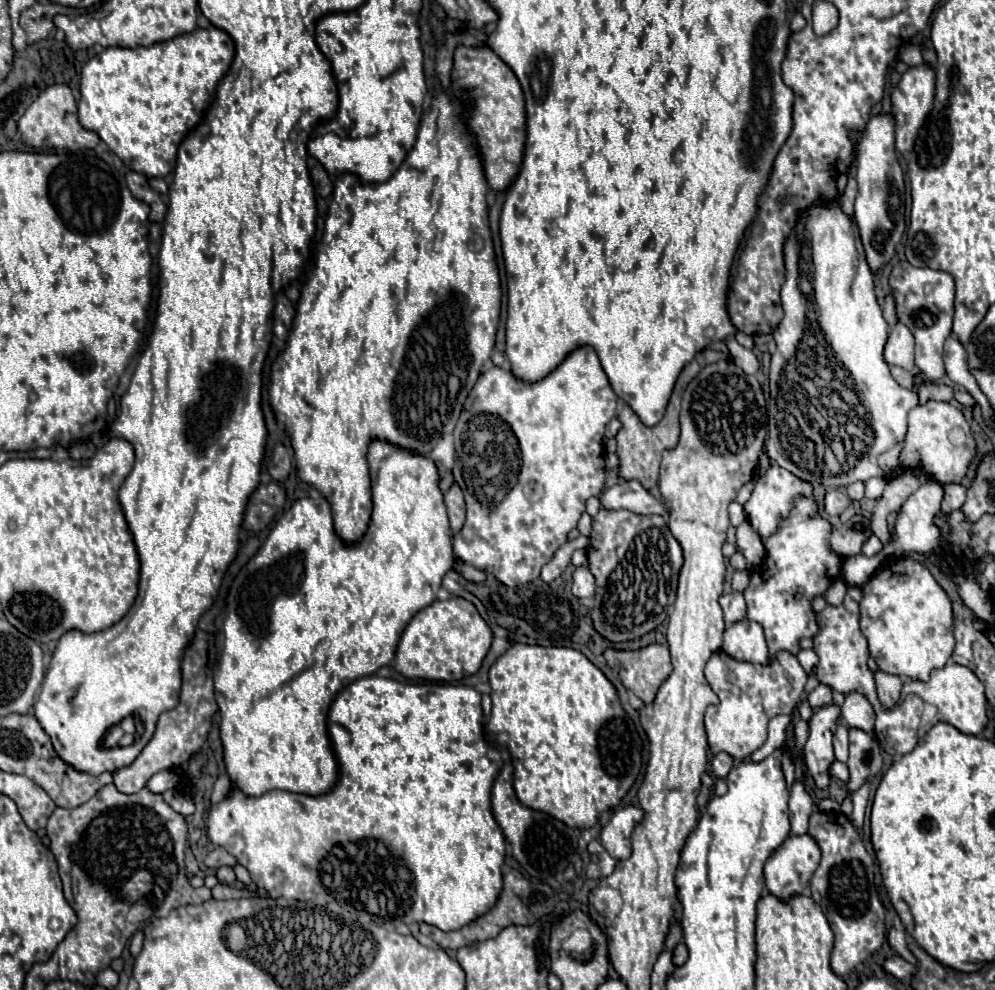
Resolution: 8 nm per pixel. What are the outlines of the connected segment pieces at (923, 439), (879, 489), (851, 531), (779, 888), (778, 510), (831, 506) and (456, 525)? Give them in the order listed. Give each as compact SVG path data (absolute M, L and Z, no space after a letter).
M927 402L909 412L909 430L903 450L903 468L919 468L939 482L961 482L977 454L977 442L963 418L963 412L949 402Z
M871 478L865 482L865 498L881 498L883 496L883 490L885 490L885 480L879 480L879 478Z
M855 514L851 520L841 524L839 528L833 528L829 536L831 550L843 560L849 556L859 556L865 540L871 536L871 526L865 516Z
M803 834L803 836L789 836L783 846L767 860L765 864L765 886L767 892L781 898L783 902L789 900L789 896L797 896L803 894L809 886L809 880L813 876L813 872L817 870L821 860L821 852L819 846L815 844L815 840L811 840L811 836Z
M771 466L765 474L761 474L755 482L755 488L751 492L751 498L745 502L745 514L749 524L753 526L753 530L761 536L761 540L767 540L769 536L773 536L781 524L783 518L789 516L789 512L795 506L797 498L811 498L813 496L813 486L805 480L799 480L795 474L779 468L779 466Z
M829 490L825 494L825 512L829 516L839 516L849 504L851 504L851 500L843 490Z
M451 486L445 492L445 506L447 506L451 530L459 532L459 528L463 526L463 520L465 520L465 500L463 500L463 492L459 486Z

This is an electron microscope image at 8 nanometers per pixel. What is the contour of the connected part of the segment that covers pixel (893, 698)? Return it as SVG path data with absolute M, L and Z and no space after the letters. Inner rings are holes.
M875 670L873 676L875 676L877 696L879 696L881 704L885 708L893 708L899 702L899 694L901 694L901 688L903 688L901 678L893 676L893 674L885 674L881 670Z

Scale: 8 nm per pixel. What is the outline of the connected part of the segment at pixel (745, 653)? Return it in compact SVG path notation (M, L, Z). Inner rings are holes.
M741 620L725 628L721 648L735 660L769 664L769 648L763 636L763 628L755 620Z

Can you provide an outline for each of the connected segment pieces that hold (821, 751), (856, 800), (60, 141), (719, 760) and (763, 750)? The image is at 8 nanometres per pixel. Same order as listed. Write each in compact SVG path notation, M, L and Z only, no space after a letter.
M827 704L823 708L813 710L813 716L809 720L809 740L805 744L805 764L811 770L815 786L819 790L827 790L831 784L829 768L835 762L831 740L833 740L839 720L841 720L841 708L837 704Z
M871 778L853 794L853 814L851 814L851 822L861 828L863 826L863 816L865 816L865 806L869 800L869 792L871 792Z
M55 84L45 88L39 98L25 110L19 124L19 134L23 142L31 148L55 148L55 150L85 150L99 144L95 132L87 132L77 118L77 104L73 100L71 88L65 84Z
M719 752L719 754L713 756L713 760L711 760L711 768L713 768L713 774L715 774L717 778L727 778L727 774L729 774L731 768L733 768L733 758L731 758L729 754L725 754L725 752Z
M775 716L775 718L769 722L769 738L767 738L767 742L765 742L757 752L751 754L749 762L757 764L757 762L765 760L771 752L775 752L777 748L781 748L783 742L785 742L785 738L787 738L785 734L787 734L787 730L789 730L789 724L791 724L791 716Z

